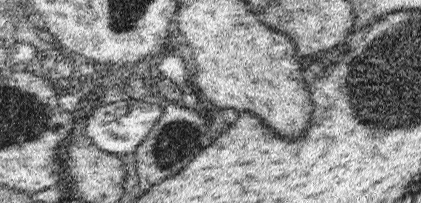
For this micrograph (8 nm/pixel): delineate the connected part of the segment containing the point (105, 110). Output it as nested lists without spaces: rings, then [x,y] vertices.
[[[125,99],[109,106],[101,106],[94,111],[88,122],[87,134],[107,152],[120,156],[135,155],[139,147],[149,138],[152,130],[165,114],[167,106],[149,104],[143,100]]]

